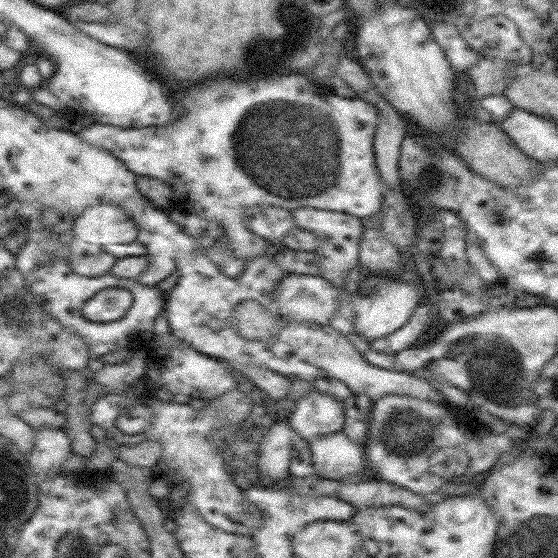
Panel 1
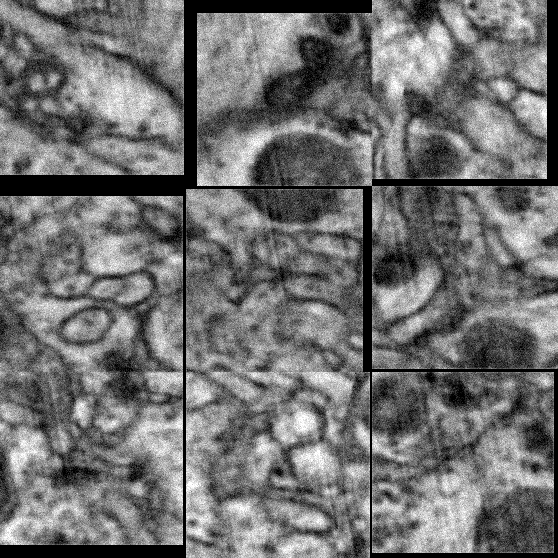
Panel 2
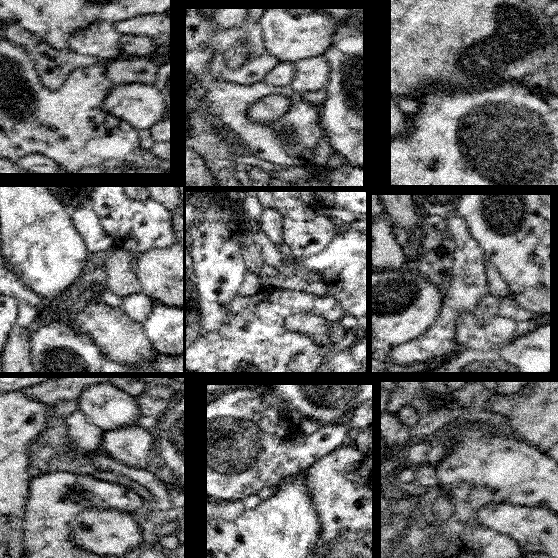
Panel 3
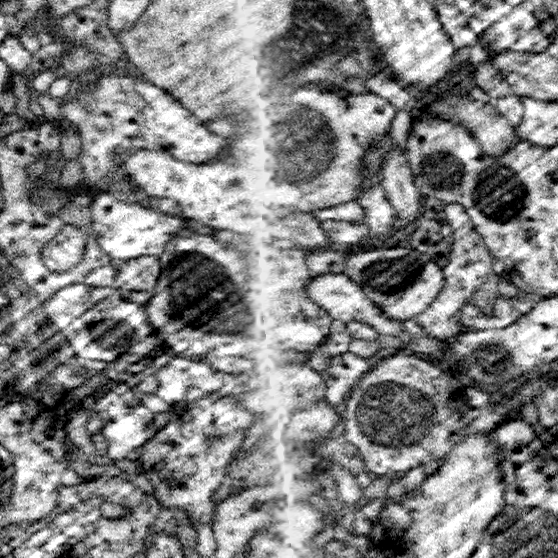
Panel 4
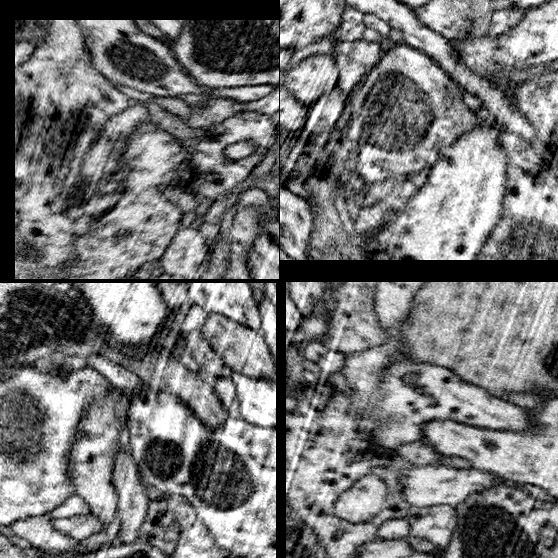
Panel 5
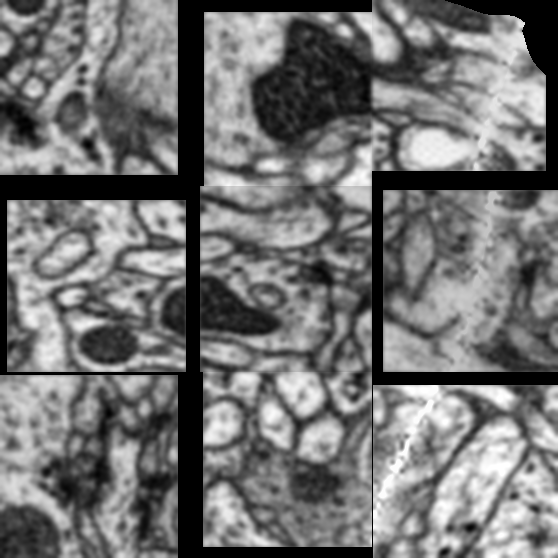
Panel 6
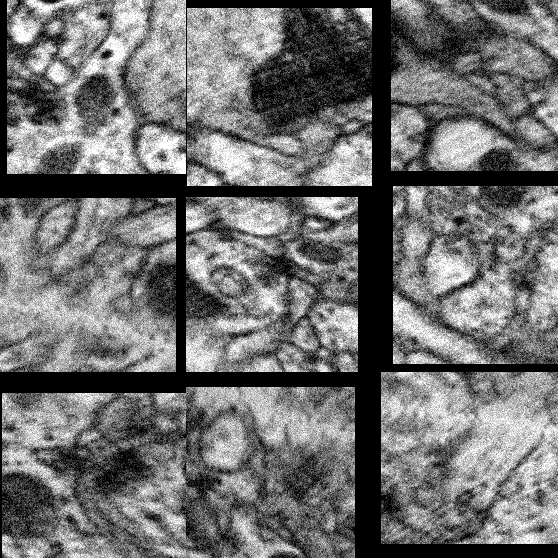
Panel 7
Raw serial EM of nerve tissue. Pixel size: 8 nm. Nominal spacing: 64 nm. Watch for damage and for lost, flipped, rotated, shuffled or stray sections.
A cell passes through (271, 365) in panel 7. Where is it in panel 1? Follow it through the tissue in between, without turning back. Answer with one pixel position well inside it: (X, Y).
(318, 414)

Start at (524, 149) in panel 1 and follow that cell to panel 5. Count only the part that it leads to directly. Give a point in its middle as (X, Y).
(263, 404)

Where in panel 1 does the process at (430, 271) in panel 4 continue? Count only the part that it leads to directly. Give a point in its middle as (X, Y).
(383, 304)

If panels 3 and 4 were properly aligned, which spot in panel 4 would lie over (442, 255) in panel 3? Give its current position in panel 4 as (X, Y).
(441, 237)

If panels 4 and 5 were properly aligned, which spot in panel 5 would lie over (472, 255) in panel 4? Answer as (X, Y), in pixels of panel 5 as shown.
(197, 547)

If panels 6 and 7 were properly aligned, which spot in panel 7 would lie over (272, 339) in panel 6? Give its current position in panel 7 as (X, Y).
(235, 322)

